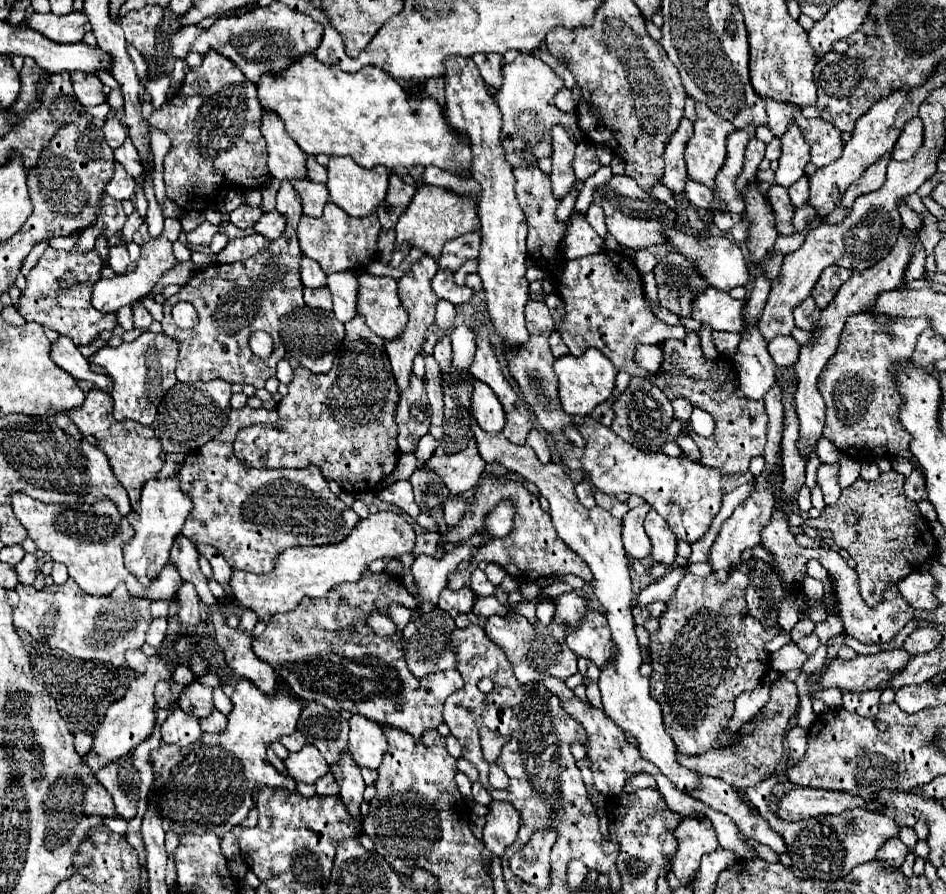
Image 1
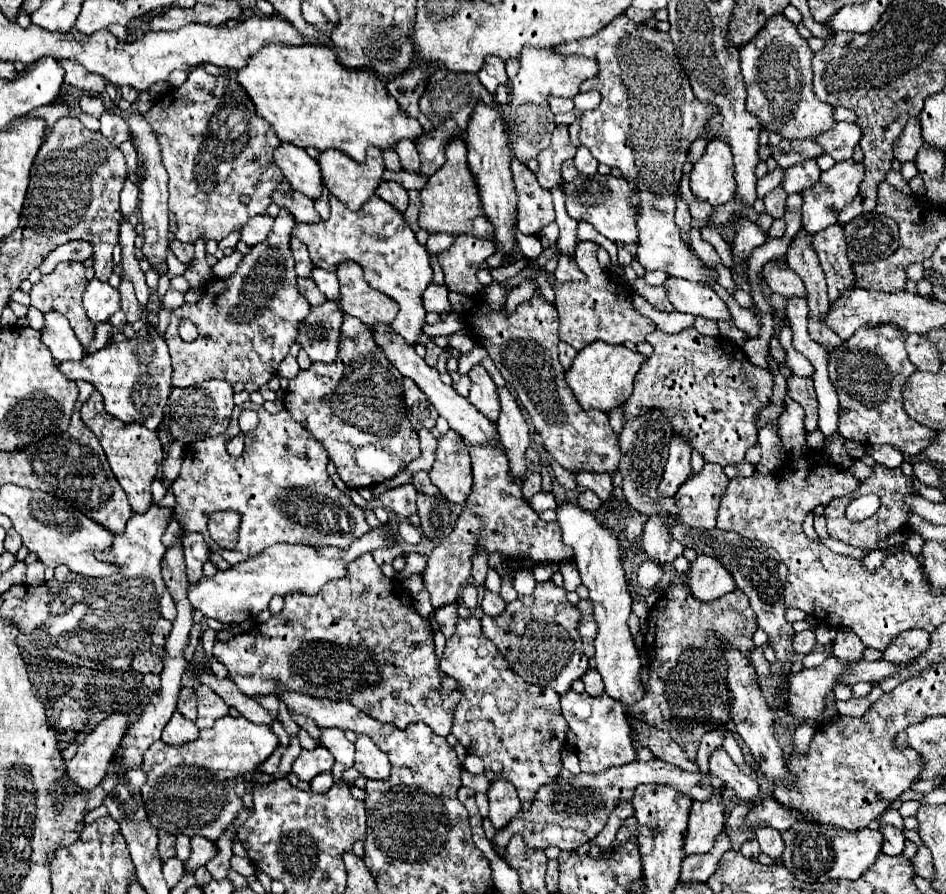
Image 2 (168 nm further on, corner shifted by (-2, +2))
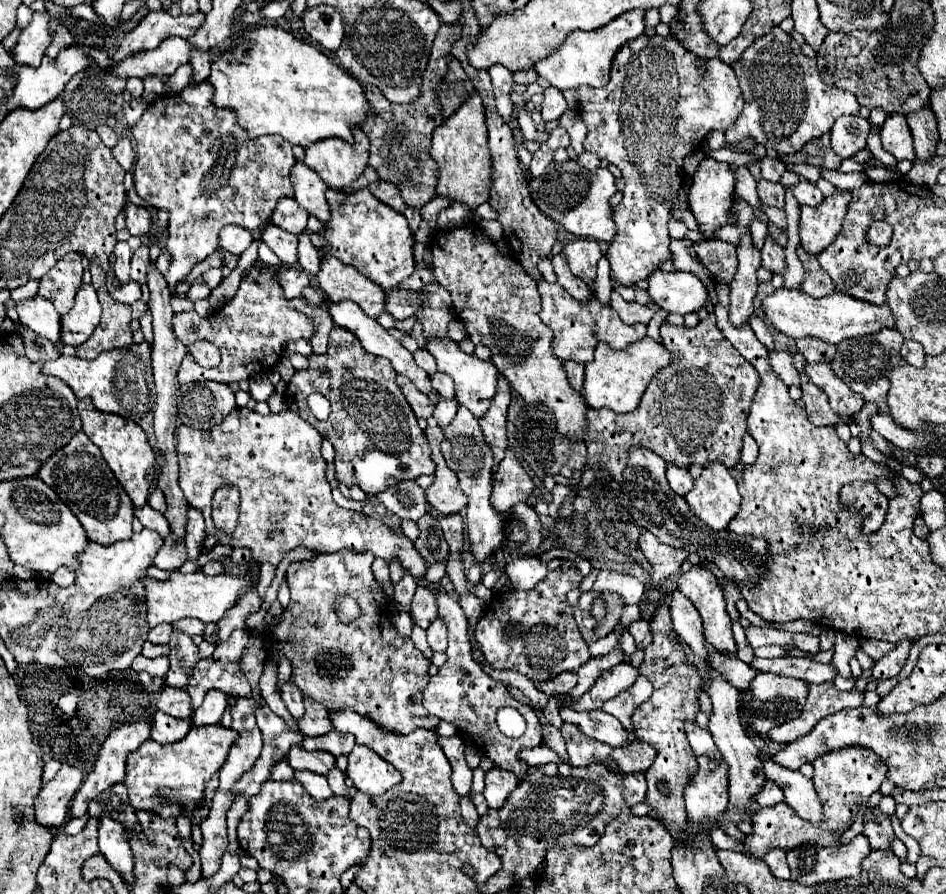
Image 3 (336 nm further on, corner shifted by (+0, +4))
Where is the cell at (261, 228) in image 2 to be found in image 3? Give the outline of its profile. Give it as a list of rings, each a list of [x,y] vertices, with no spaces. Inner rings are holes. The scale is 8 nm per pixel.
[[[225,226],[219,232],[219,248],[235,256],[241,256],[251,242],[253,242],[253,234],[241,226]]]

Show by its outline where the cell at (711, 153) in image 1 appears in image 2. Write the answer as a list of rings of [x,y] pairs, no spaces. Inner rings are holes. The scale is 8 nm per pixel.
[[[713,138],[699,162],[693,164],[691,170],[691,190],[699,200],[705,200],[713,206],[725,204],[733,198],[737,184],[733,178],[733,152],[731,146]]]

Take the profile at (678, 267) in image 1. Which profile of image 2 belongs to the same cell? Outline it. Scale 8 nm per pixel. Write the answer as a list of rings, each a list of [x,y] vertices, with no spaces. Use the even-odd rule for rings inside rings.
[[[635,278],[631,280],[631,286],[635,288],[635,292],[639,296],[643,296],[649,304],[653,304],[657,310],[663,312],[675,312],[675,306],[669,302],[667,298],[667,288],[665,286],[649,286],[643,282],[643,278]]]

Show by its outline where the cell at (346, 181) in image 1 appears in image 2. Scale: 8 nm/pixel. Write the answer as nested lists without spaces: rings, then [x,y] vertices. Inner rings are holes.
[[[369,148],[369,158],[363,164],[355,164],[355,160],[343,156],[341,152],[321,152],[319,166],[329,192],[337,196],[349,210],[359,210],[375,194],[375,188],[379,186],[381,176],[385,172],[383,154],[377,148]]]

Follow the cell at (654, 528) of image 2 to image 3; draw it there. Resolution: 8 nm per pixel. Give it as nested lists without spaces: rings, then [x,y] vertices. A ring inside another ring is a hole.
[[[641,532],[639,546],[641,546],[645,558],[649,560],[649,564],[653,566],[653,578],[657,582],[679,572],[681,564],[689,556],[689,552],[683,548],[673,548],[673,546],[659,542],[659,538],[651,532]]]

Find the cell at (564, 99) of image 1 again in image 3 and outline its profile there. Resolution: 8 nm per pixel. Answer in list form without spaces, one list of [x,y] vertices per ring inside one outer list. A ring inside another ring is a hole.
[[[547,88],[543,92],[543,104],[541,104],[541,116],[543,120],[557,120],[567,110],[567,102],[557,88]]]

